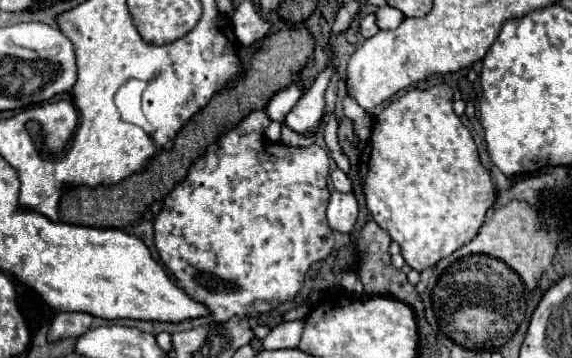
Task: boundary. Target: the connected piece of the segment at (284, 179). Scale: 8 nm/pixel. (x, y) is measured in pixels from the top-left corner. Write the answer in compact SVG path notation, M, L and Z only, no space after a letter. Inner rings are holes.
M252 111L250 115L246 115L234 129L226 131L224 135L220 135L204 153L204 157L200 157L198 161L194 161L188 169L188 175L182 183L178 183L164 199L164 207L162 211L156 215L154 219L154 245L158 249L160 261L162 265L168 269L168 273L172 277L176 277L176 281L182 285L180 289L184 289L192 299L204 303L210 311L210 315L218 321L218 323L226 323L232 317L258 317L262 313L268 313L272 309L276 309L278 305L282 305L284 301L292 301L300 289L304 287L306 281L306 273L308 269L318 263L324 261L332 247L334 247L334 233L326 221L326 207L328 207L328 199L330 199L330 191L328 191L328 167L330 167L330 157L328 153L318 147L318 145L310 145L310 147L288 147L284 143L272 143L266 139L266 127L270 125L270 117L264 111ZM208 273L210 277L214 277L218 283L216 285L226 285L226 287L204 287L200 285L200 275Z

